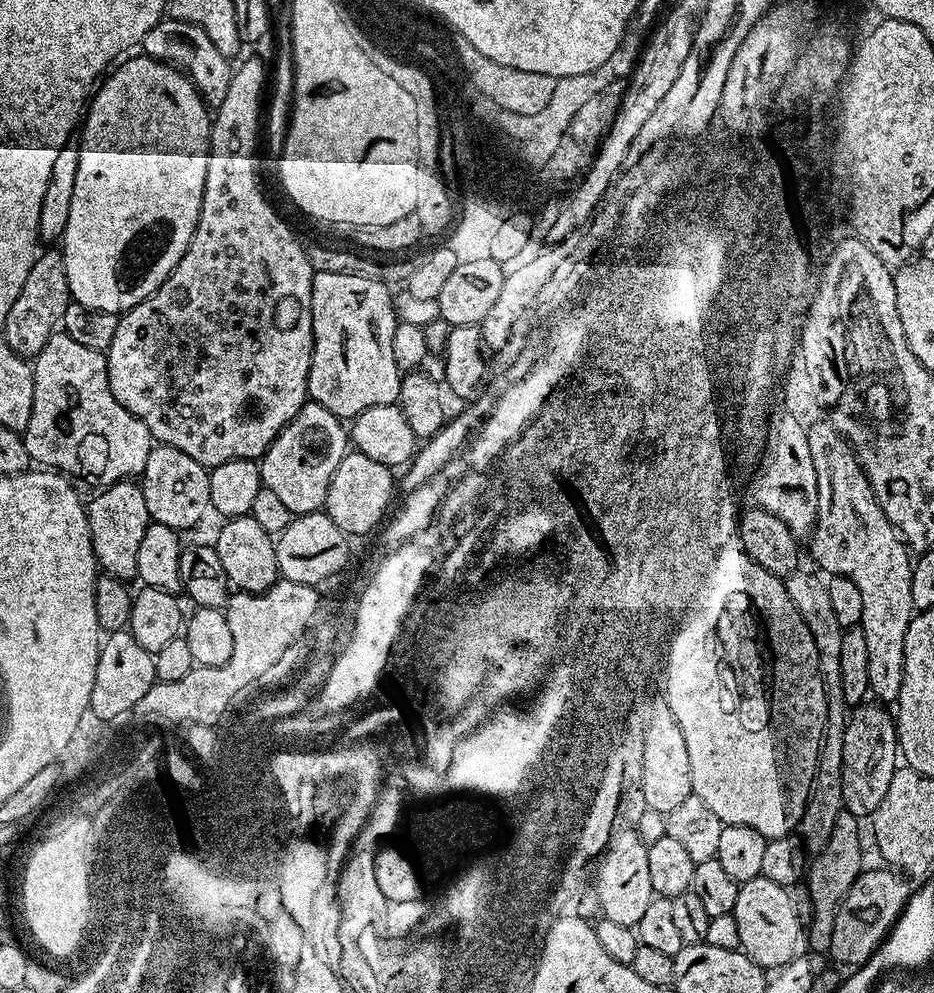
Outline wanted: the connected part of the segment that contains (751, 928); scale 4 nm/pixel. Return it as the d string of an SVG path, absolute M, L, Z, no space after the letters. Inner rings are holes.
M762 875L740 885L731 912L734 922L738 922L739 951L746 953L759 968L779 970L798 955L799 944L802 944L802 926L800 930L800 916L796 913L792 894L789 889L778 886L778 882L770 882L770 878Z

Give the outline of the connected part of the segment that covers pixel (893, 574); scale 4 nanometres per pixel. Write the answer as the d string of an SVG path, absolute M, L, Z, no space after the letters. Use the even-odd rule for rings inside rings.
M816 422L806 432L810 458L816 471L816 522L810 533L812 560L821 568L821 573L850 578L850 582L854 582L854 586L858 586L858 590L862 592L862 618L858 626L866 634L868 687L877 701L895 702L900 699L902 674L906 670L906 630L914 615L910 598L914 560L908 545L886 518L882 506L876 504L872 487L860 471L860 463L848 447L848 441L835 428L824 424Z

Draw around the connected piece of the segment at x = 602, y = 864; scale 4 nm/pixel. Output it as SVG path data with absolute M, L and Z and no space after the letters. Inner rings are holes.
M631 827L613 831L604 851L594 864L594 888L603 919L632 928L642 918L643 911L653 898L648 866L648 844ZM596 876L596 880L595 880Z

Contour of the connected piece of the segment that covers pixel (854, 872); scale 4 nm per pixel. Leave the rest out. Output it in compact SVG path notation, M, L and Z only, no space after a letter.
M840 812L831 838L824 851L819 853L809 865L806 885L810 890L812 902L812 920L806 930L807 947L814 952L826 954L830 948L831 935L834 930L834 918L843 894L856 880L861 872L861 852L859 848L859 819L848 812Z

